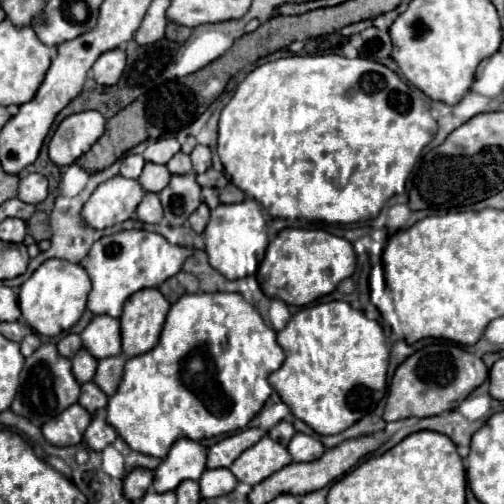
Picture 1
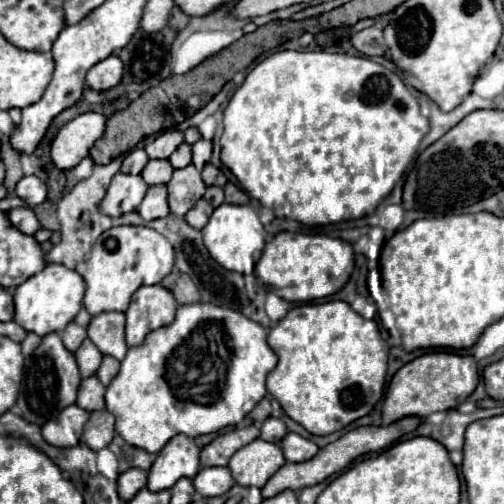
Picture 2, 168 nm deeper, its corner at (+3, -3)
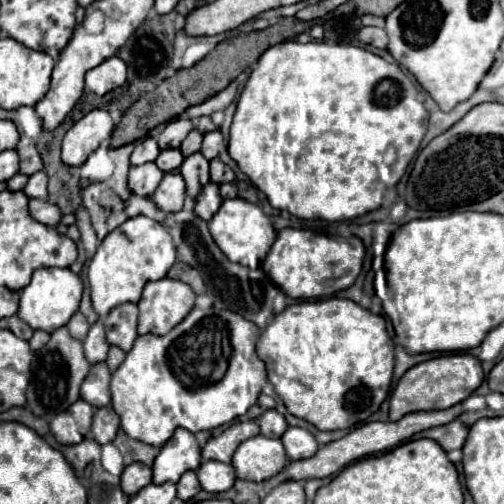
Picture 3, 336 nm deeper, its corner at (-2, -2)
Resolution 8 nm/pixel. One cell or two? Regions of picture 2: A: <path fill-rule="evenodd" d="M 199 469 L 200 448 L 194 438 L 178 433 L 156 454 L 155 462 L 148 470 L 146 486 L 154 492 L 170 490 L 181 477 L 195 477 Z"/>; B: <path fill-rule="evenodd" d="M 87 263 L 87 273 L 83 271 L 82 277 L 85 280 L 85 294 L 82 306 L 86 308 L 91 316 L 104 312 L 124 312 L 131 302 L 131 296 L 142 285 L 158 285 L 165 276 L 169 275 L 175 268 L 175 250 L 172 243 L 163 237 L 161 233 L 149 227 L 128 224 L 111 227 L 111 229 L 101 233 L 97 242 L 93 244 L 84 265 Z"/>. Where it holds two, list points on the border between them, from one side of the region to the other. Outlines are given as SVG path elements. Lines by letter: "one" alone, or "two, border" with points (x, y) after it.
A: one
B: one

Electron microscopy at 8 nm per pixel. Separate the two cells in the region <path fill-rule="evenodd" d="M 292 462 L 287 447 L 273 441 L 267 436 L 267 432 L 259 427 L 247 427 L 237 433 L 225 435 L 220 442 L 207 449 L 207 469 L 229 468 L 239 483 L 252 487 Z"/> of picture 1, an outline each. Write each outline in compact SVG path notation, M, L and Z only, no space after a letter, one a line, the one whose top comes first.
M247 427L237 433L225 435L220 442L207 449L207 469L229 468L236 458L254 446L267 432L259 427Z
M264 435L259 442L236 458L230 470L239 483L254 487L292 462L287 447Z

